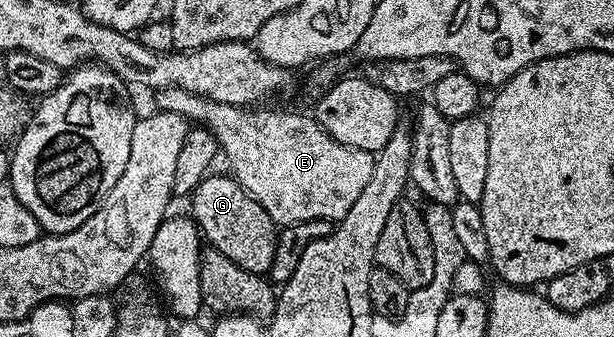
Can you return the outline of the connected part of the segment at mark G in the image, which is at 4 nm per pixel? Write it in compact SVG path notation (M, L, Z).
M211 173L200 181L200 185L189 196L189 214L205 242L219 251L228 261L236 261L240 269L248 269L253 275L265 276L276 257L279 228L268 217L264 205L250 196L229 174Z

